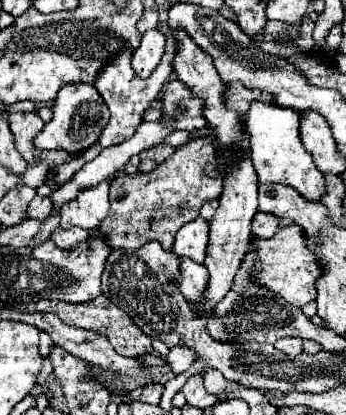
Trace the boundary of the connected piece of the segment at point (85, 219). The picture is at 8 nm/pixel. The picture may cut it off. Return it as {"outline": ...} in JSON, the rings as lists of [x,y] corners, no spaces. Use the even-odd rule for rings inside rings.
{"outline":[[[112,178],[100,182],[98,186],[90,186],[70,202],[60,208],[60,226],[72,228],[82,226],[86,230],[96,230],[100,222],[108,214],[108,188]]]}

